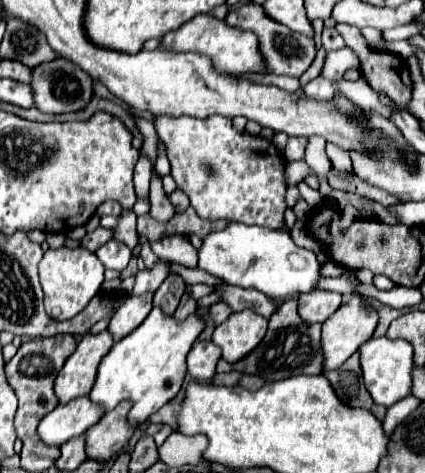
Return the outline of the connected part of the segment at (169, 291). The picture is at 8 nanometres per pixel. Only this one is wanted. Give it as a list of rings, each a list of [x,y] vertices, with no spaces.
[[[169,275],[155,291],[153,307],[159,307],[163,315],[173,315],[183,297],[183,287],[185,287],[185,281],[179,275]]]

